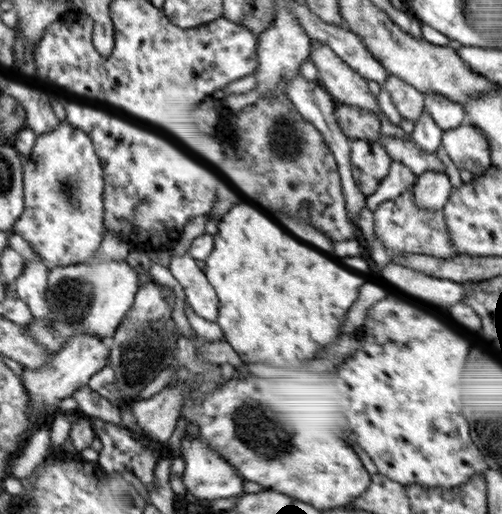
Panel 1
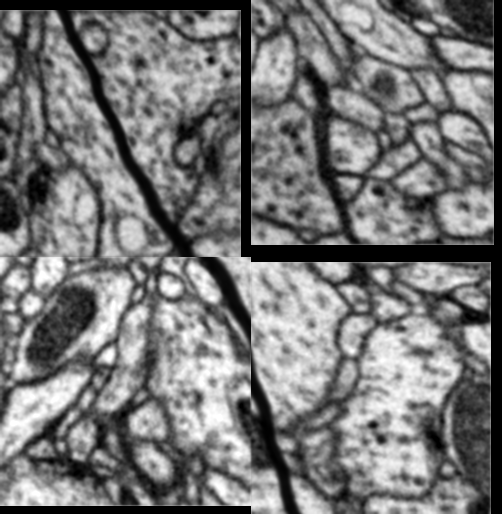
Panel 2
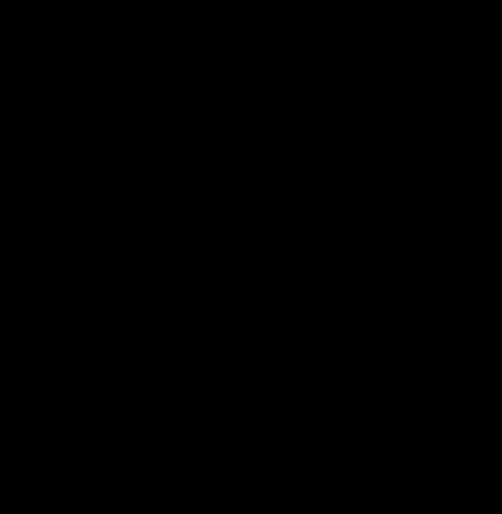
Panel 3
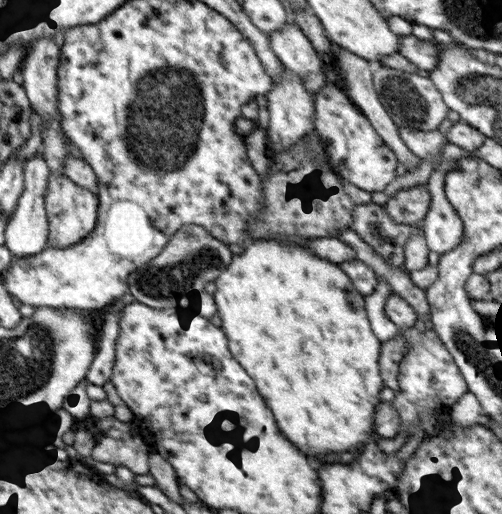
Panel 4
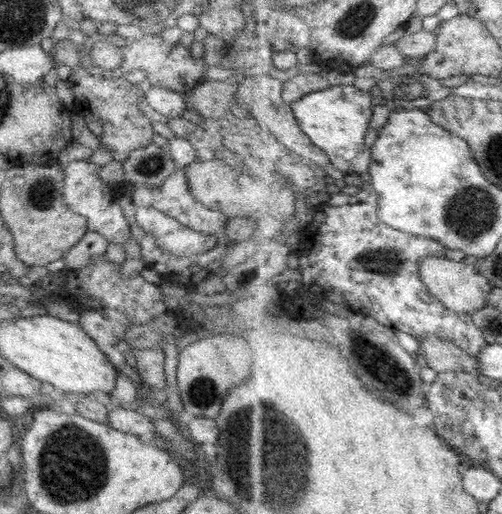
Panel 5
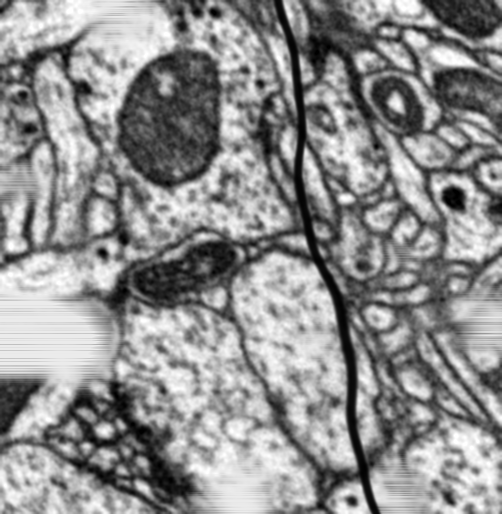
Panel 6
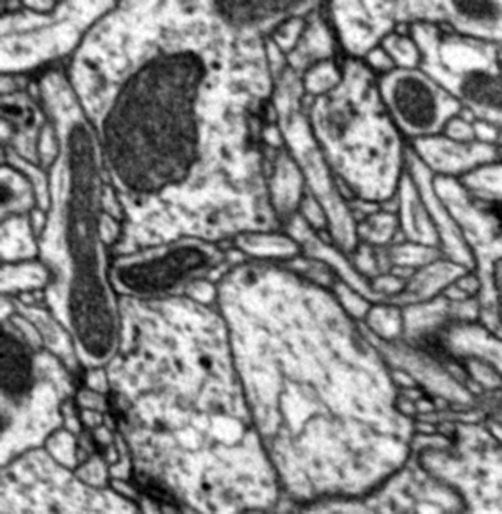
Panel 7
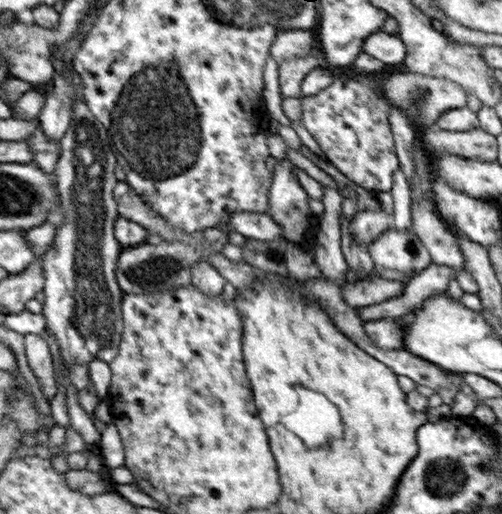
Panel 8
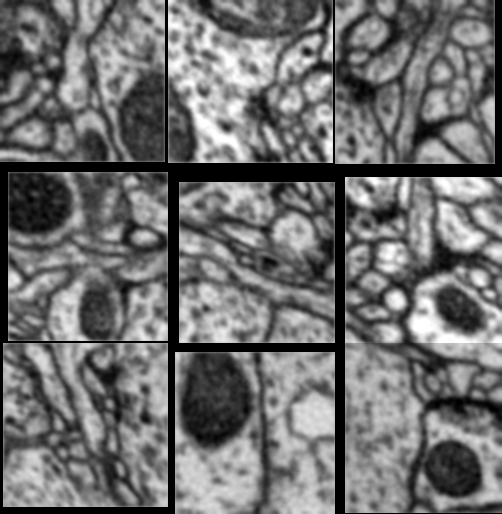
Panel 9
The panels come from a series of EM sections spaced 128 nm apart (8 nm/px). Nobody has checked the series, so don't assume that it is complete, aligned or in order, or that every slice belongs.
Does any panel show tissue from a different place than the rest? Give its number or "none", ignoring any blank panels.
5

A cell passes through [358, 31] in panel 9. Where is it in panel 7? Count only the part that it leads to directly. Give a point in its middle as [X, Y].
[404, 54]

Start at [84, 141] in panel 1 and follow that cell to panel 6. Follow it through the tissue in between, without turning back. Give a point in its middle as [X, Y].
[101, 215]

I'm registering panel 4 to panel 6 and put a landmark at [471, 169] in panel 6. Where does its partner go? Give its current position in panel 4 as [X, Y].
[480, 168]

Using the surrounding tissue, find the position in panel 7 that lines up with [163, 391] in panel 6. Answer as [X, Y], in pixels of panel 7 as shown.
[154, 389]

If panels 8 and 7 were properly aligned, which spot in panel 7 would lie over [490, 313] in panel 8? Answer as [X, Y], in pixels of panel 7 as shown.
[488, 307]

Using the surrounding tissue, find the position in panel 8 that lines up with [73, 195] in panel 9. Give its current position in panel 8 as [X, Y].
[68, 193]

